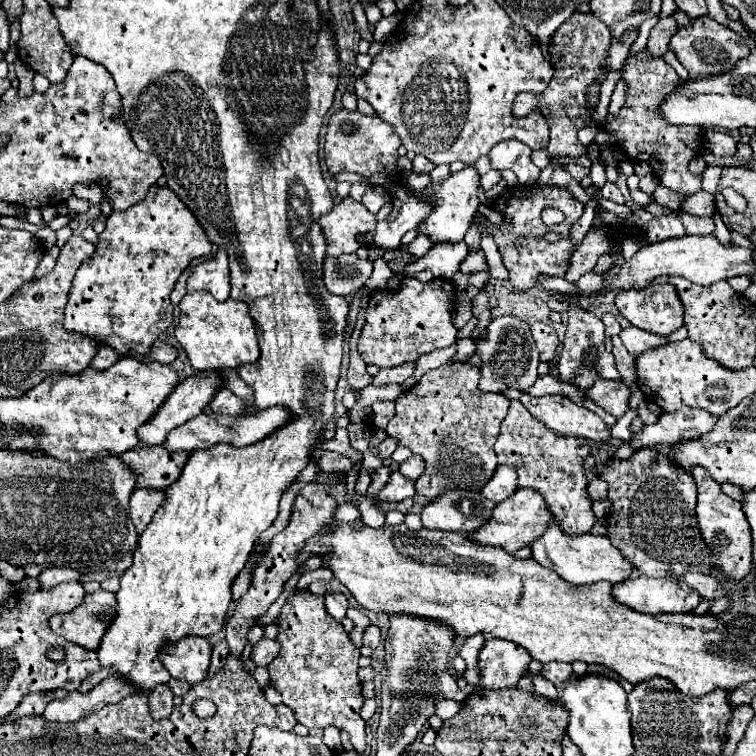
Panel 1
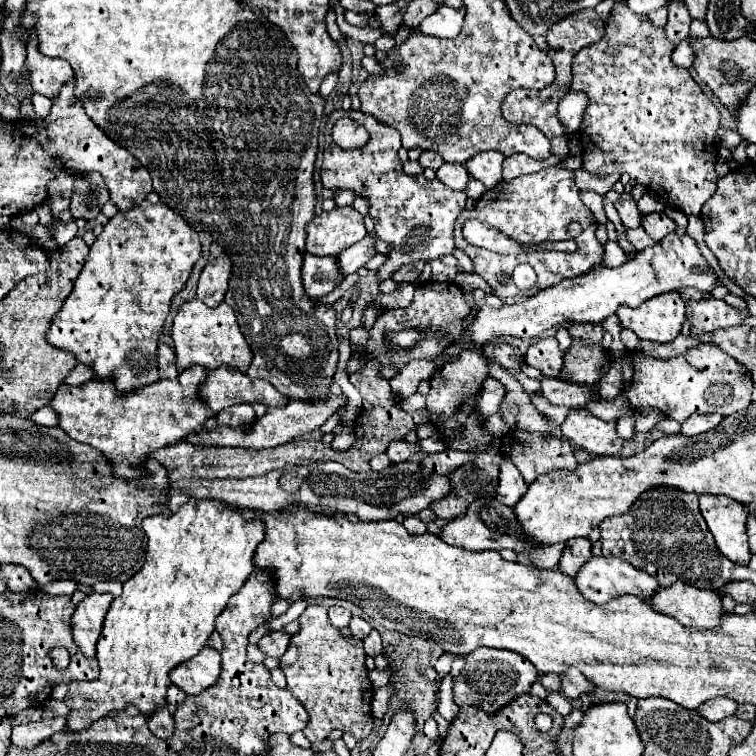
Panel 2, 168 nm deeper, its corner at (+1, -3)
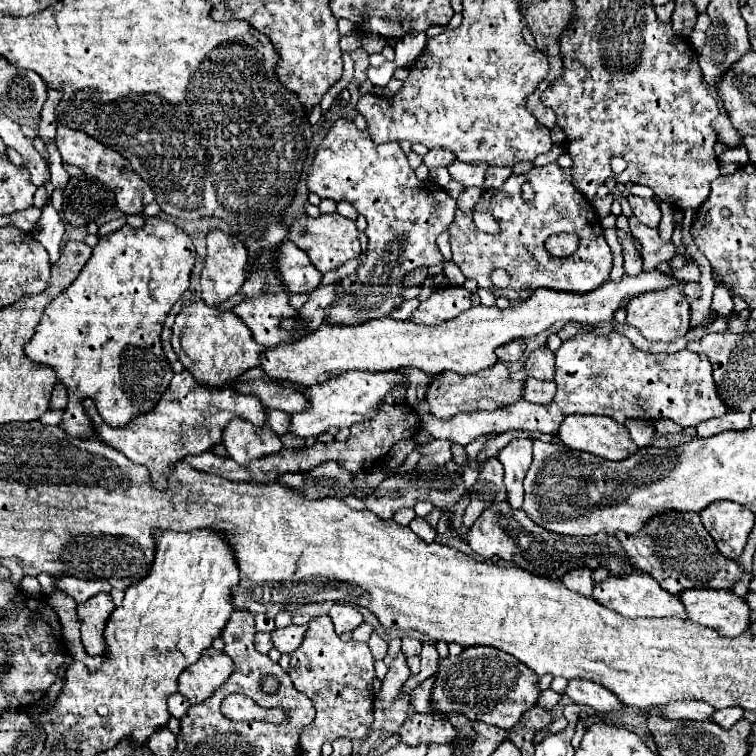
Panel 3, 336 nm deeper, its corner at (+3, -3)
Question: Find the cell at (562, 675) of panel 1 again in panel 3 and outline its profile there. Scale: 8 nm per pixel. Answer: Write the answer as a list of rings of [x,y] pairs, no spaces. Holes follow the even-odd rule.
[[[582,678],[568,680],[564,696],[568,696],[572,702],[580,706],[592,706],[596,712],[614,712],[624,708],[624,704],[610,690],[592,680],[582,680]]]

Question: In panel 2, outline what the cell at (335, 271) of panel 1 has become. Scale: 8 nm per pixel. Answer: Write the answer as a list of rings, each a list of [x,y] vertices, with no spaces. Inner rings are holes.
[[[304,254],[302,262],[302,284],[304,292],[310,298],[320,298],[340,286],[344,278],[338,278],[338,268],[334,266],[334,258],[314,258],[312,254]]]

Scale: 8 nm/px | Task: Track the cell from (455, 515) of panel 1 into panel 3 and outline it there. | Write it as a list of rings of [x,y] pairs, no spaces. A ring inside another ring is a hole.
[[[498,502],[494,506],[488,506],[484,514],[476,520],[476,524],[466,532],[464,536],[466,544],[482,558],[498,556],[502,560],[510,560],[518,564],[520,568],[530,570],[532,574],[546,576],[546,578],[560,578],[572,568],[588,566],[596,570],[598,566],[606,566],[610,574],[630,574],[636,570],[620,550],[620,544],[610,534],[594,534],[594,536],[560,536],[552,534],[540,526],[536,526],[524,510],[512,508],[510,502]]]

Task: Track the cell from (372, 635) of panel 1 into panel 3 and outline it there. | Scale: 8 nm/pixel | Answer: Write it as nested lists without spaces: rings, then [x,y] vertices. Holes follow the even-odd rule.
[[[372,632],[370,640],[368,640],[368,646],[370,646],[372,656],[374,656],[376,660],[382,660],[382,658],[384,658],[384,654],[386,654],[386,642],[384,642],[376,632]]]

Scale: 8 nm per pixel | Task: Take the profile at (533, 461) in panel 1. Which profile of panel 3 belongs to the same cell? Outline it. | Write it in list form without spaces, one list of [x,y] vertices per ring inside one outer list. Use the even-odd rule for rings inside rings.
[[[586,566],[570,570],[568,574],[564,574],[562,582],[564,582],[566,588],[570,588],[570,590],[582,594],[582,596],[590,596],[592,586],[594,586],[594,582],[592,582],[592,570],[588,570]]]

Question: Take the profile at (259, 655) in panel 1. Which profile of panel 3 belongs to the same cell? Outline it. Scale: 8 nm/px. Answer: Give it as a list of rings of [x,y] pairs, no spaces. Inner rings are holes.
[[[288,626],[288,628],[282,628],[282,630],[274,630],[272,632],[272,642],[274,642],[274,648],[280,650],[282,654],[290,654],[294,652],[302,638],[304,638],[304,632],[306,632],[306,626]]]

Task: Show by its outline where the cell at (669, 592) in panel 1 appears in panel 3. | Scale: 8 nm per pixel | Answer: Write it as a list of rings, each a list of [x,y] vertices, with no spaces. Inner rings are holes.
[[[684,590],[684,594],[678,594],[678,598],[688,610],[686,620],[714,628],[722,636],[738,636],[750,626],[750,608],[746,600],[734,596],[730,590]]]

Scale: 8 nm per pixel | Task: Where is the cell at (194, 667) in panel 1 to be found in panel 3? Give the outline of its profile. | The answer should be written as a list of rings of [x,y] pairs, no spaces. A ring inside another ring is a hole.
[[[208,648],[200,656],[200,660],[178,678],[178,692],[188,698],[190,704],[204,702],[212,696],[212,692],[226,682],[232,674],[232,658],[226,656],[222,650]]]

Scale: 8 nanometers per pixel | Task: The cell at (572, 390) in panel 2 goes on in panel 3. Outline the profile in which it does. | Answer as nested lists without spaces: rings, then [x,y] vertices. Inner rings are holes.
[[[526,378],[524,400],[536,404],[548,404],[556,396],[556,382],[540,382],[538,378]]]

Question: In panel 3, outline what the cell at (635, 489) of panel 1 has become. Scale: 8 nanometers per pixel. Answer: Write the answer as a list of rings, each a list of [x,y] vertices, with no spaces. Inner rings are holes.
[[[658,514],[644,524],[644,530],[638,530],[636,534],[614,534],[614,538],[628,554],[628,560],[632,560],[638,570],[656,578],[670,594],[678,594],[688,588],[730,590],[744,576],[740,564],[724,558],[716,550],[716,544],[704,530],[698,514]]]

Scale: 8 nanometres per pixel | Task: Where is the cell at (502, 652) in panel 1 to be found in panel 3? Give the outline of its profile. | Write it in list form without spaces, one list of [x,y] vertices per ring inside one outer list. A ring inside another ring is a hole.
[[[470,646],[458,658],[440,658],[436,686],[432,690],[432,708],[442,712],[460,712],[468,720],[482,720],[502,730],[512,730],[520,716],[538,700],[538,676],[520,660],[490,646]]]

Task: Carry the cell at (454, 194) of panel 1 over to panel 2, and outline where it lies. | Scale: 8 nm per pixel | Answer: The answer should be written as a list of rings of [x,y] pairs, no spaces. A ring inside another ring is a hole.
[[[336,110],[328,118],[324,134],[324,162],[320,170],[322,186],[330,190],[352,190],[354,194],[366,198],[370,202],[368,214],[374,218],[374,234],[392,246],[392,250],[386,254],[388,260],[378,268],[378,282],[392,278],[392,274],[404,264],[418,260],[430,262],[454,252],[454,220],[464,210],[466,194],[444,186],[440,180],[426,180],[422,174],[408,176],[402,170],[402,162],[398,158],[402,144],[400,134],[394,128],[380,124],[358,110]],[[342,116],[358,120],[368,130],[370,140],[364,148],[344,150],[334,144],[330,130]]]

